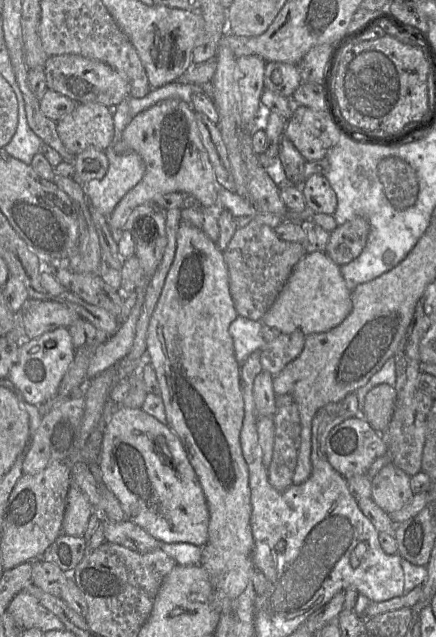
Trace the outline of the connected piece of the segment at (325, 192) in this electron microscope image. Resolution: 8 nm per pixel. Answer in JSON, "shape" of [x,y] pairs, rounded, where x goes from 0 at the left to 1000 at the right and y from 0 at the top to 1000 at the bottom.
{"shape":[[[718,273],[693,286],[688,295],[713,336],[766,336],[773,325],[773,308],[743,273]]]}

